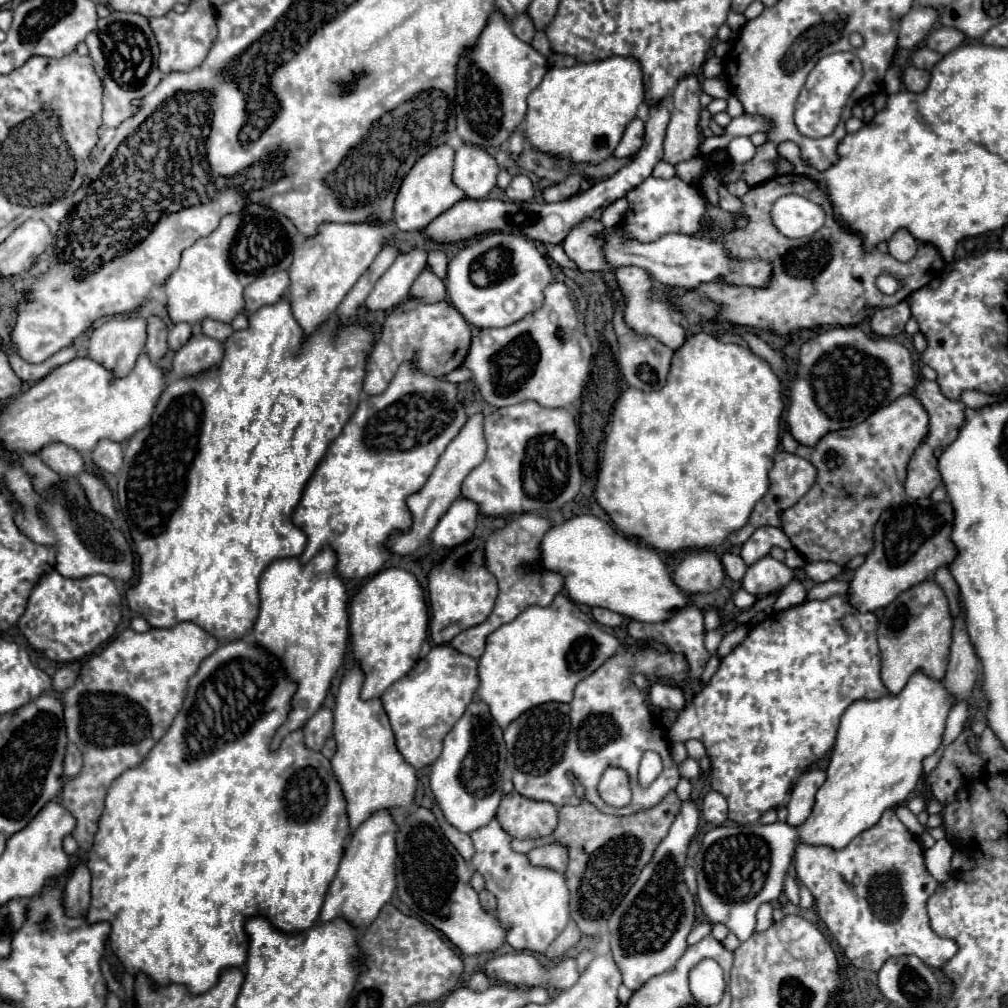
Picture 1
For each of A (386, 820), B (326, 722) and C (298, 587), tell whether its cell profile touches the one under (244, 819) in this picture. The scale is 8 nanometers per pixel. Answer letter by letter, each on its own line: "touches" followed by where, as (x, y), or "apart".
A: touches (334, 876)
B: touches (306, 743)
C: touches (291, 698)

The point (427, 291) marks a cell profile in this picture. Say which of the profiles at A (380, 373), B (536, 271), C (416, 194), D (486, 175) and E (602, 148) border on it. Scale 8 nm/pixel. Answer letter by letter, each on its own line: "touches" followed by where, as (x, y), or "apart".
A: touches (424, 300)
B: touches (445, 289)
C: apart
D: apart
E: apart

